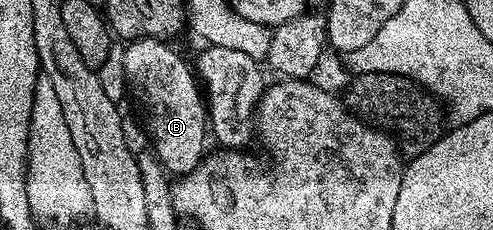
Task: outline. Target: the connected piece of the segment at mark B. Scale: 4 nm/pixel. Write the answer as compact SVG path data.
M132 40L122 49L123 54L123 78L124 81L135 91L137 99L143 103L147 111L147 124L151 127L151 140L155 143L153 155L168 173L182 178L187 172L193 171L201 163L205 149L203 139L209 136L209 117L204 93L201 91L200 81L196 73L171 49L170 43L162 40Z

